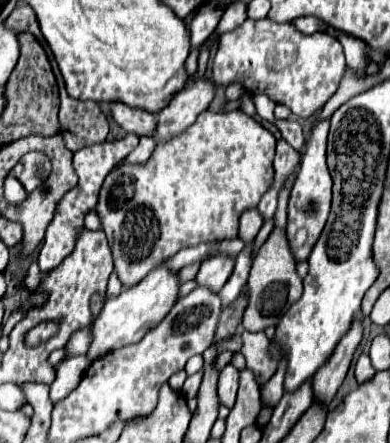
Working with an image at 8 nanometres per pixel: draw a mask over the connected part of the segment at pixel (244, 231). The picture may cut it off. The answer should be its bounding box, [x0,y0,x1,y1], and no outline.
[239,209,263,243]

